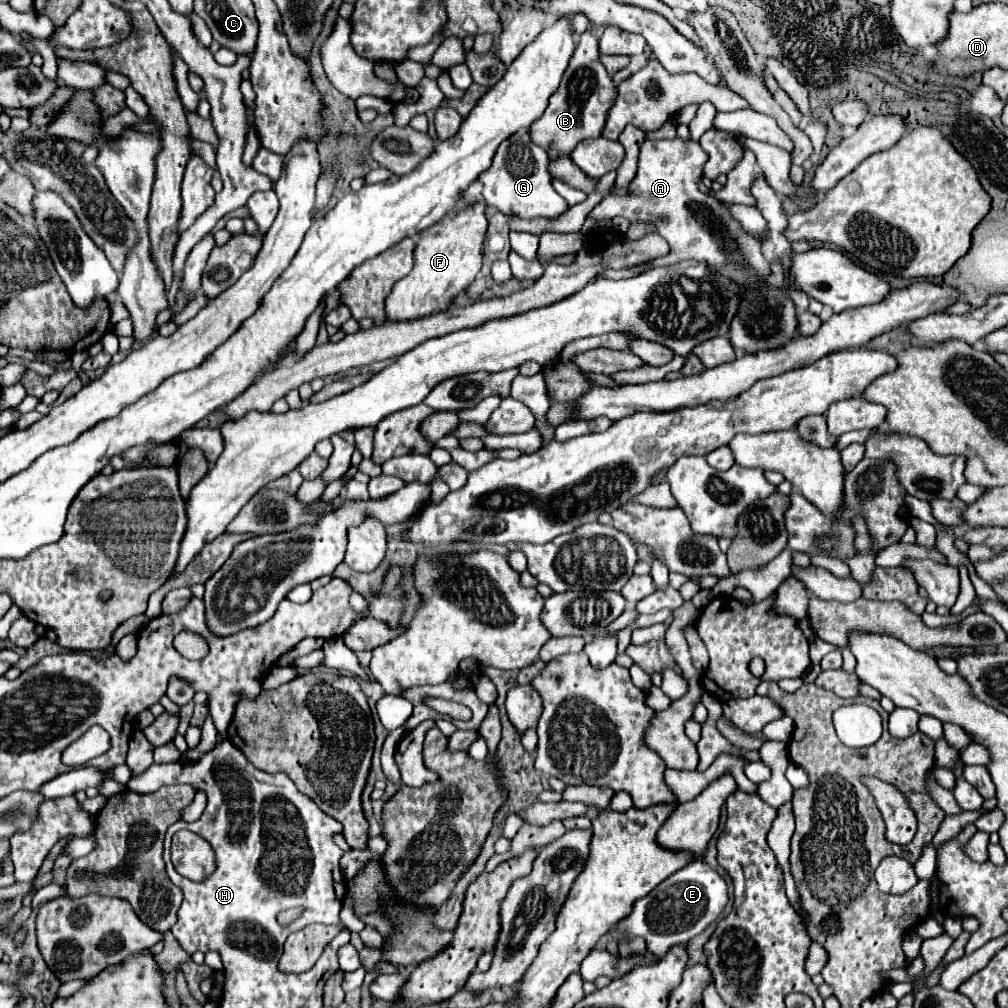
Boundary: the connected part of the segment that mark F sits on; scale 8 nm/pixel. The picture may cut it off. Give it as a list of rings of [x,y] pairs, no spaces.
[[[476,201],[456,211],[454,217],[444,217],[442,221],[418,231],[414,247],[414,269],[400,279],[390,295],[386,297],[388,321],[416,319],[422,315],[432,315],[446,311],[454,303],[460,291],[466,291],[482,267],[482,243],[486,235],[488,221],[484,217],[484,203]]]

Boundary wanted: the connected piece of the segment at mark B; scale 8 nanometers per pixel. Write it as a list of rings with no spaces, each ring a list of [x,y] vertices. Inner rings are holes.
[[[584,31],[574,49],[568,69],[564,71],[562,83],[552,93],[544,115],[530,125],[530,139],[538,143],[544,151],[548,151],[548,157],[554,161],[560,157],[568,157],[580,141],[596,139],[602,135],[606,113],[612,107],[614,99],[616,85],[600,63],[598,39],[590,31]]]

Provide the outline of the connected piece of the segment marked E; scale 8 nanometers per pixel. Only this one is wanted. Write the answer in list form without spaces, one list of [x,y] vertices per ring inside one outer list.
[[[690,861],[684,869],[670,875],[644,899],[634,903],[632,913],[614,925],[614,935],[620,939],[624,933],[642,935],[648,943],[648,951],[664,957],[672,945],[688,943],[692,937],[702,933],[728,903],[728,887],[724,879],[704,861]]]

